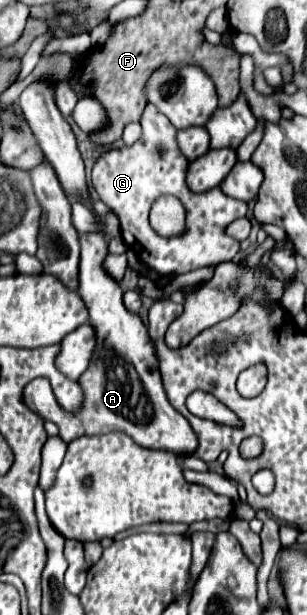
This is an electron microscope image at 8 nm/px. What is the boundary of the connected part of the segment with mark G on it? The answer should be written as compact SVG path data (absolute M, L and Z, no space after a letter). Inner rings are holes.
M147 103L141 117L143 135L131 147L115 147L97 159L93 167L93 189L99 199L117 213L121 221L121 237L129 245L129 249L139 257L139 261L157 271L159 275L169 275L173 271L187 273L197 267L231 261L239 251L239 241L227 235L227 225L239 217L245 217L247 203L231 199L221 191L221 187L213 187L205 193L191 193L185 183L189 161L179 151L177 145L177 129L175 125L157 111L155 105ZM159 195L177 197L185 211L185 229L175 237L161 237L149 223L149 209Z

